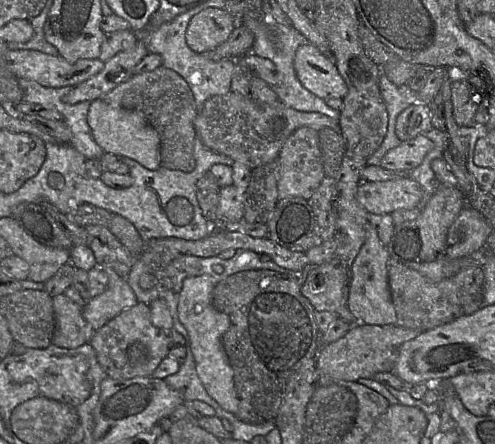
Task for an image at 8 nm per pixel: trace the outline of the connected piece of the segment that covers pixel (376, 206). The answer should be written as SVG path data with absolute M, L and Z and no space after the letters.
M409 177L363 181L357 189L358 202L373 214L391 214L397 209L412 209L417 207L421 198L420 184Z

